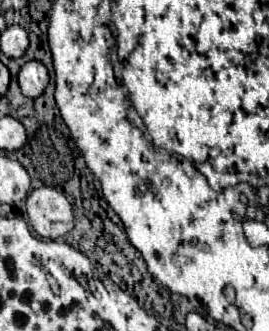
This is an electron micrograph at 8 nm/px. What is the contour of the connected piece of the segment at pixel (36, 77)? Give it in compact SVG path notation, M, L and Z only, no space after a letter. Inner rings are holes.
M31 60L27 62L21 72L19 72L19 86L21 86L21 92L29 98L39 98L45 88L49 84L49 72L47 68L37 62L37 60Z

